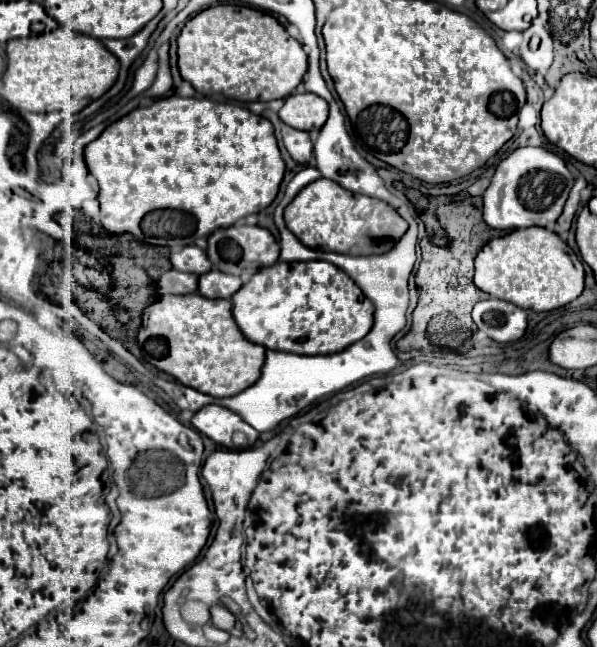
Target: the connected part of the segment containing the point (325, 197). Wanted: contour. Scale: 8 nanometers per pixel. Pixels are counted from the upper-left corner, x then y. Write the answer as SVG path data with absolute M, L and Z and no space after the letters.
M320 178L308 184L284 210L286 226L308 248L350 256L372 256L392 250L408 230L406 220L386 202L354 194L334 180Z

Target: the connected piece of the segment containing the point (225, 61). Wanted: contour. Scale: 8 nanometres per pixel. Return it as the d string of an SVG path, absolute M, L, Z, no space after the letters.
M216 4L186 22L178 36L178 68L200 94L224 94L242 102L270 102L294 92L306 74L306 52L286 28L262 10Z

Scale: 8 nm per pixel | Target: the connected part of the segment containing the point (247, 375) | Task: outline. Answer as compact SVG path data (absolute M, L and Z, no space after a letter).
M186 294L186 296L162 296L154 304L150 304L142 312L142 326L138 332L138 346L142 348L144 360L156 366L158 370L174 376L182 384L210 394L214 398L234 396L248 386L252 386L260 378L260 370L264 364L266 348L250 342L238 330L238 324L232 318L232 302L230 300L210 300L202 294Z

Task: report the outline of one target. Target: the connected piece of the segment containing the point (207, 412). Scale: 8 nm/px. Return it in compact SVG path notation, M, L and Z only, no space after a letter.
M208 404L192 416L192 426L229 449L245 449L258 440L258 432L230 408Z

